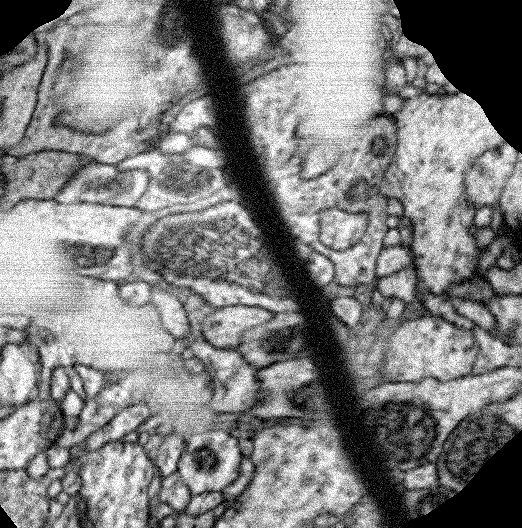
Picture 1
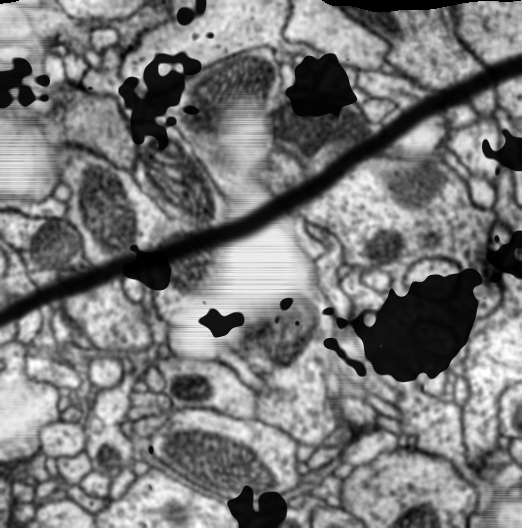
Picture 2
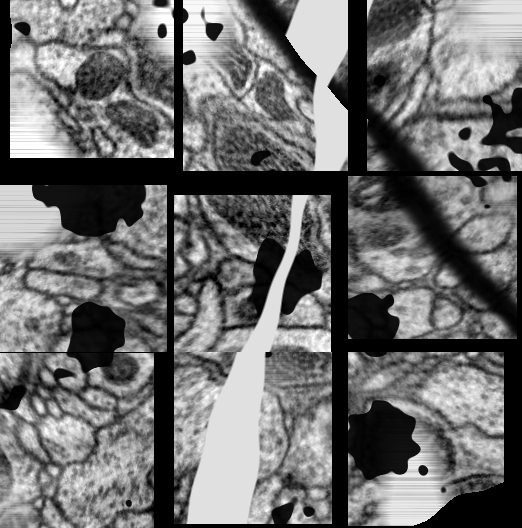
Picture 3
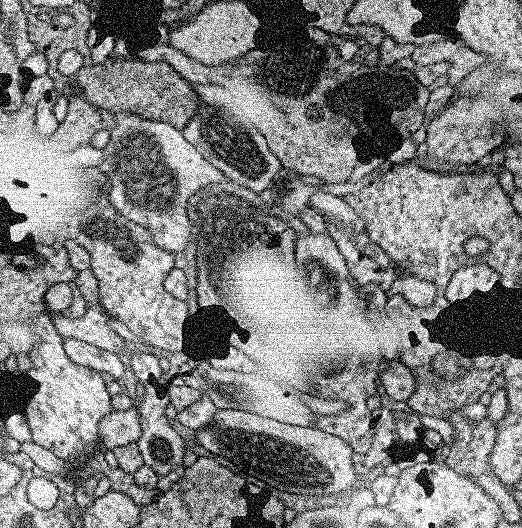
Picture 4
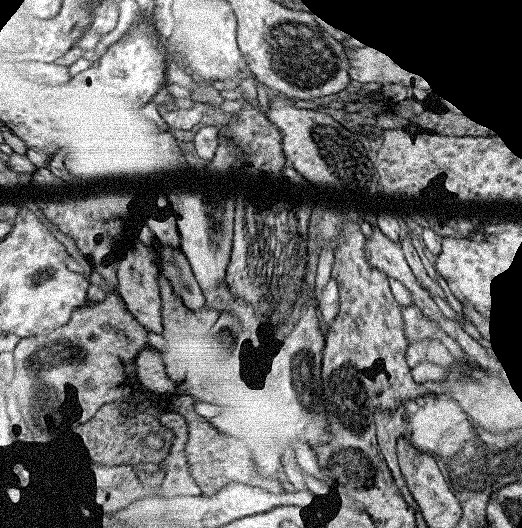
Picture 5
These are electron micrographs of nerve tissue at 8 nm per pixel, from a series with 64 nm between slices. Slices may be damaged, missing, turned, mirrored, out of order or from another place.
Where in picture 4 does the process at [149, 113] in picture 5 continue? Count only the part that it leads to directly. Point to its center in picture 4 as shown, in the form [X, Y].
[476, 413]

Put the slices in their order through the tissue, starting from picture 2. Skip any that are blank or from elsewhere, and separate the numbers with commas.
2, 4, 3, 1, 5

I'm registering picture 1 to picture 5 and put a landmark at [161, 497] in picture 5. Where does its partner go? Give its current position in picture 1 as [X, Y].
[28, 124]

